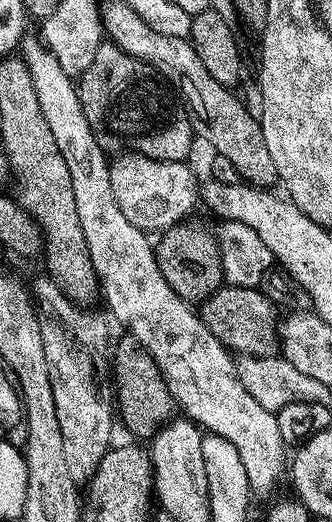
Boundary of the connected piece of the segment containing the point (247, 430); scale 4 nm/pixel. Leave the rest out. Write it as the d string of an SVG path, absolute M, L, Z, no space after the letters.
M25 35L18 52L30 70L30 78L34 78L34 90L38 94L38 106L42 106L42 118L46 118L50 134L54 134L54 142L58 142L62 158L66 158L66 170L70 170L70 186L74 186L74 206L78 208L78 218L82 222L88 257L92 260L100 281L100 292L108 299L108 308L112 311L113 318L154 358L179 411L201 429L233 443L242 458L242 465L246 468L252 492L257 497L271 497L271 492L279 486L280 479L284 476L284 463L288 460L287 454L284 453L286 445L281 431L278 430L276 413L258 406L258 402L250 398L246 386L242 386L242 382L236 377L236 360L233 353L225 348L218 338L214 338L214 334L210 334L197 309L189 301L174 294L174 290L158 270L153 241L148 241L151 239L146 233L134 226L134 222L130 222L130 218L122 214L118 202L114 202L109 159L104 158L105 149L101 148L94 138L94 130L84 113L77 85L62 70L62 66L58 66L58 58L54 58L52 51L45 48L39 35Z

